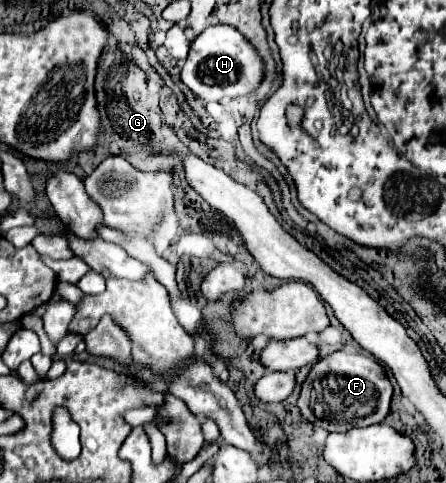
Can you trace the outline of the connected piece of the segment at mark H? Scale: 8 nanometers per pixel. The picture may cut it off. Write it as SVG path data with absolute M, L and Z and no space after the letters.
M215 24L203 30L191 44L187 62L181 68L181 80L205 102L239 98L255 92L265 78L265 62L257 48L235 26Z

